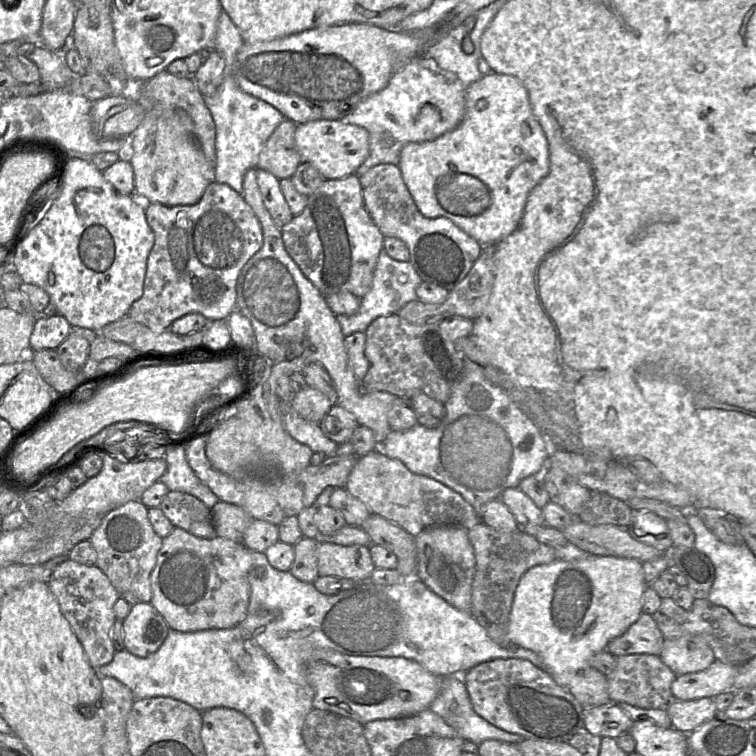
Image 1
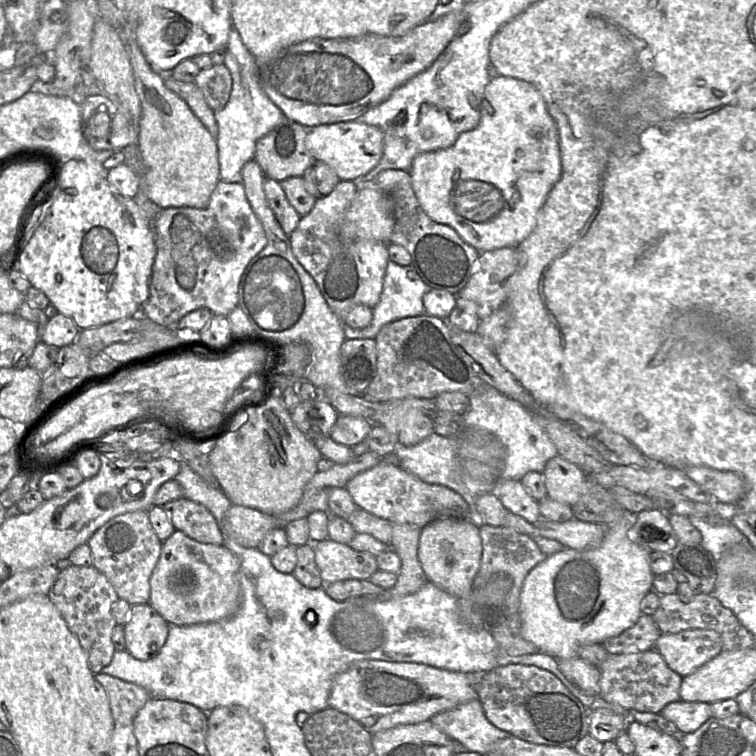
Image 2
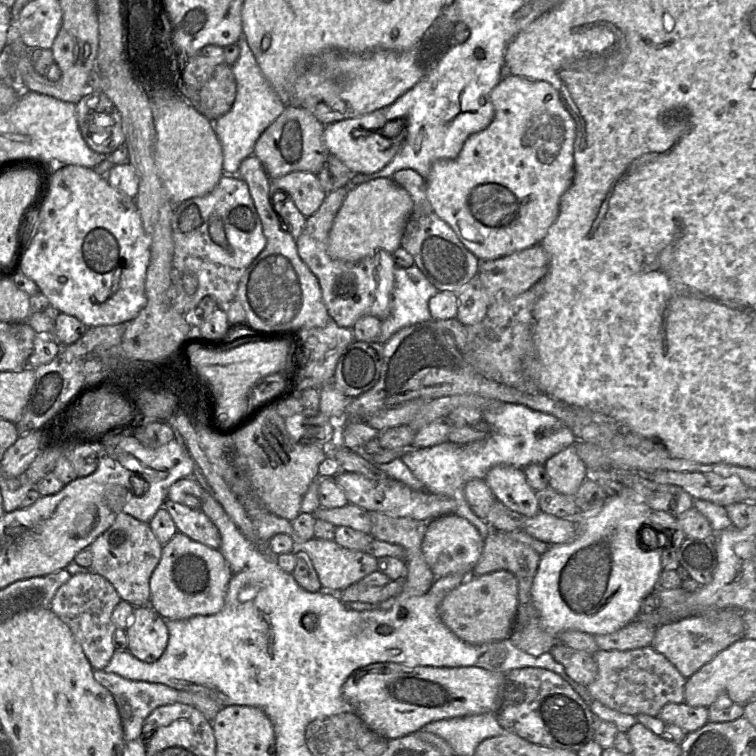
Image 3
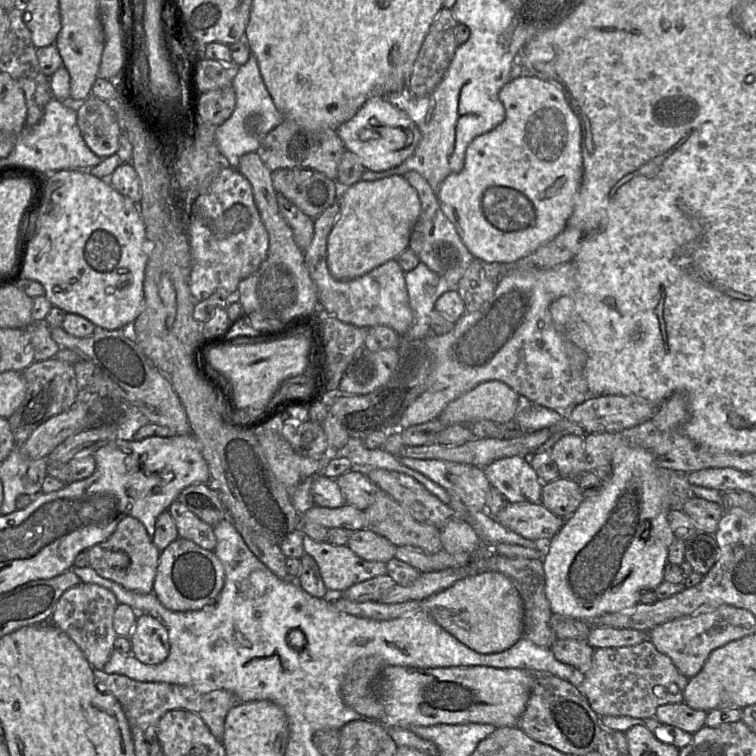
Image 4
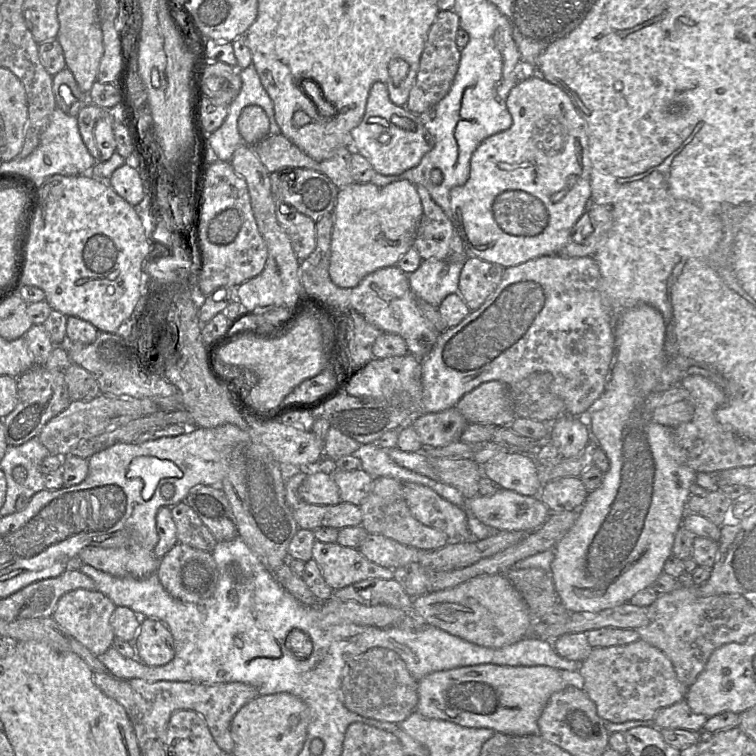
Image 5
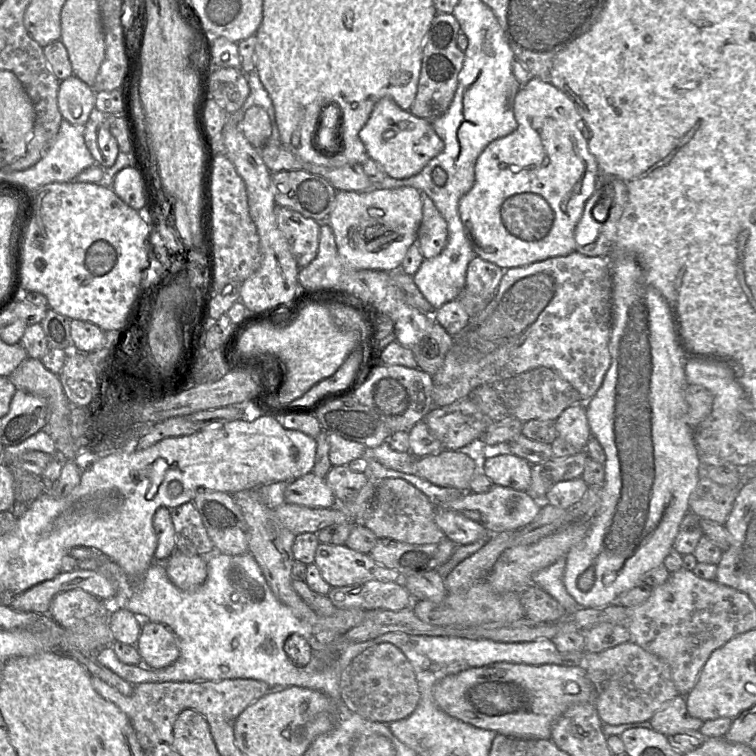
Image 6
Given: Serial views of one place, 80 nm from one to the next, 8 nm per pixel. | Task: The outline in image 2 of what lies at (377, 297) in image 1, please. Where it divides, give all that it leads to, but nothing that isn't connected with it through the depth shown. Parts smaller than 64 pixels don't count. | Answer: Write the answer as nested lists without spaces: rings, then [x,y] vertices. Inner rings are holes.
[[[389,260],[384,276],[383,289],[377,305],[372,309],[373,319],[366,328],[352,328],[343,323],[346,339],[375,339],[383,325],[405,317],[419,316],[425,313],[423,295],[432,288],[426,285],[414,266],[401,266]]]

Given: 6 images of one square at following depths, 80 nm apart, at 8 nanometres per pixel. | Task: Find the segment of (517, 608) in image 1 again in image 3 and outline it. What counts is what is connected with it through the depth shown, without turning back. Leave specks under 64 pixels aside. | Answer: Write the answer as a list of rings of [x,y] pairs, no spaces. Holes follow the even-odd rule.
[[[625,486],[620,493],[615,496],[609,496],[605,504],[597,513],[584,513],[578,514],[576,518],[571,518],[575,520],[577,524],[577,535],[576,537],[567,543],[563,544],[553,544],[550,545],[550,548],[541,556],[541,561],[535,575],[533,585],[532,585],[532,598],[534,604],[538,610],[540,621],[542,623],[543,628],[547,633],[551,636],[558,638],[559,635],[568,630],[576,630],[585,632],[591,635],[604,635],[613,633],[622,627],[628,625],[632,621],[634,621],[637,616],[641,613],[641,605],[642,601],[649,593],[652,591],[656,591],[658,587],[658,580],[661,572],[663,571],[661,568],[661,548],[653,548],[653,547],[645,547],[643,544],[652,543],[655,541],[654,535],[651,538],[645,537],[650,536],[649,533],[651,531],[647,526],[644,526],[648,523],[649,515],[653,509],[651,509],[644,498],[637,493],[634,489]]]

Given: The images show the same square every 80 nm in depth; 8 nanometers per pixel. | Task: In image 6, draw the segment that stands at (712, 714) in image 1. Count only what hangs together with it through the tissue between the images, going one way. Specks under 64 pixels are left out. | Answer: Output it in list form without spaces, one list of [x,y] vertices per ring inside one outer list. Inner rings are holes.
[[[680,694],[656,711],[649,721],[652,729],[665,736],[699,730],[704,723],[688,713],[685,696]]]

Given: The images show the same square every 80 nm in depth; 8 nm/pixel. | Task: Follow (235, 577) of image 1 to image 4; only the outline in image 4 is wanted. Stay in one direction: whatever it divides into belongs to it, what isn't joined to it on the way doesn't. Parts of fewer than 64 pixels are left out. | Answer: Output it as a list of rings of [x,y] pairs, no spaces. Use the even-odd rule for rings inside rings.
[[[178,537],[160,554],[153,593],[172,611],[194,611],[215,603],[225,584],[225,570],[214,551]]]

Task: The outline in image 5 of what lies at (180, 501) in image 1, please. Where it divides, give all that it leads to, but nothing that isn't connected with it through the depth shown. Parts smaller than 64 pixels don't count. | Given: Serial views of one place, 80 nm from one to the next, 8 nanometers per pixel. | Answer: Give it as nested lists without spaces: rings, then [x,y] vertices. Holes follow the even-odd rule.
[[[180,502],[171,507],[171,514],[176,525],[178,543],[210,553],[214,550],[218,541],[189,505]]]

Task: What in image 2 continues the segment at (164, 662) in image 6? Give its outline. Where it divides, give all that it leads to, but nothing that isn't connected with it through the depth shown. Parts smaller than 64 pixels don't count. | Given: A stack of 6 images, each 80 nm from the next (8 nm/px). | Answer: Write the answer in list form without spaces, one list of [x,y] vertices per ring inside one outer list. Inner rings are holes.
[[[136,604],[124,630],[126,650],[136,659],[151,660],[167,641],[169,623],[150,604]]]

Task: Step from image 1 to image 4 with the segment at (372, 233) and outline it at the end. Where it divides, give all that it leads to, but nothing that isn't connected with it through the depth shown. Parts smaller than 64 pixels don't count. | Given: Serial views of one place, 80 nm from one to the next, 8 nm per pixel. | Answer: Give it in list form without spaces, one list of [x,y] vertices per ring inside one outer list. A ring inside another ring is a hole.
[[[335,201],[314,219],[314,234],[310,245],[303,251],[304,263],[317,288],[319,308],[341,322],[357,327],[387,326],[404,336],[413,322],[413,311],[405,283],[405,272],[396,259],[389,260],[370,272],[346,281],[332,277],[327,266],[327,240],[340,211]]]

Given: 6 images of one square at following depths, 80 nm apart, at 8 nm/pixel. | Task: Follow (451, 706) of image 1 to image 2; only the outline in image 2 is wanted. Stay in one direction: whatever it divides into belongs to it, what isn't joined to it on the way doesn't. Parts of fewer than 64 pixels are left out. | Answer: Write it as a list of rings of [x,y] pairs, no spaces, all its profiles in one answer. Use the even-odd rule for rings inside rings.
[[[478,699],[438,713],[430,720],[452,739],[461,742],[468,751],[483,755],[492,750],[492,744],[511,735],[487,719]]]

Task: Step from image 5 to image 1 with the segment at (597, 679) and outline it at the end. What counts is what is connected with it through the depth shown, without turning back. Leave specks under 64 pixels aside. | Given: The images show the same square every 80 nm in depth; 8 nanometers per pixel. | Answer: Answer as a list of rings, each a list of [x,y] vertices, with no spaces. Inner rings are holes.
[[[629,654],[616,656],[613,671],[606,676],[611,703],[626,703],[643,709],[666,709],[674,700],[671,684],[676,677],[659,656]]]

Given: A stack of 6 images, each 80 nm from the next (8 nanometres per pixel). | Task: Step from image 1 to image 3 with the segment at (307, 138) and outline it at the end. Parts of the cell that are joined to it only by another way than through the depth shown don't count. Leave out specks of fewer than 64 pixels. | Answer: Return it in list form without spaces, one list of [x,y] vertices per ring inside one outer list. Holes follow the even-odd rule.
[[[381,109],[375,110],[369,114],[365,114],[359,117],[344,119],[341,121],[334,122],[329,125],[325,125],[323,138],[325,145],[327,146],[330,155],[334,155],[341,162],[347,166],[347,168],[353,174],[372,174],[378,172],[382,168],[384,168],[398,153],[401,149],[404,140],[406,138],[406,130],[402,127],[402,120],[393,120],[389,122],[393,122],[389,126],[389,131],[392,130],[392,127],[398,126],[398,134],[392,137],[386,137],[382,135],[382,130],[386,126],[388,119],[385,117],[383,111]]]

